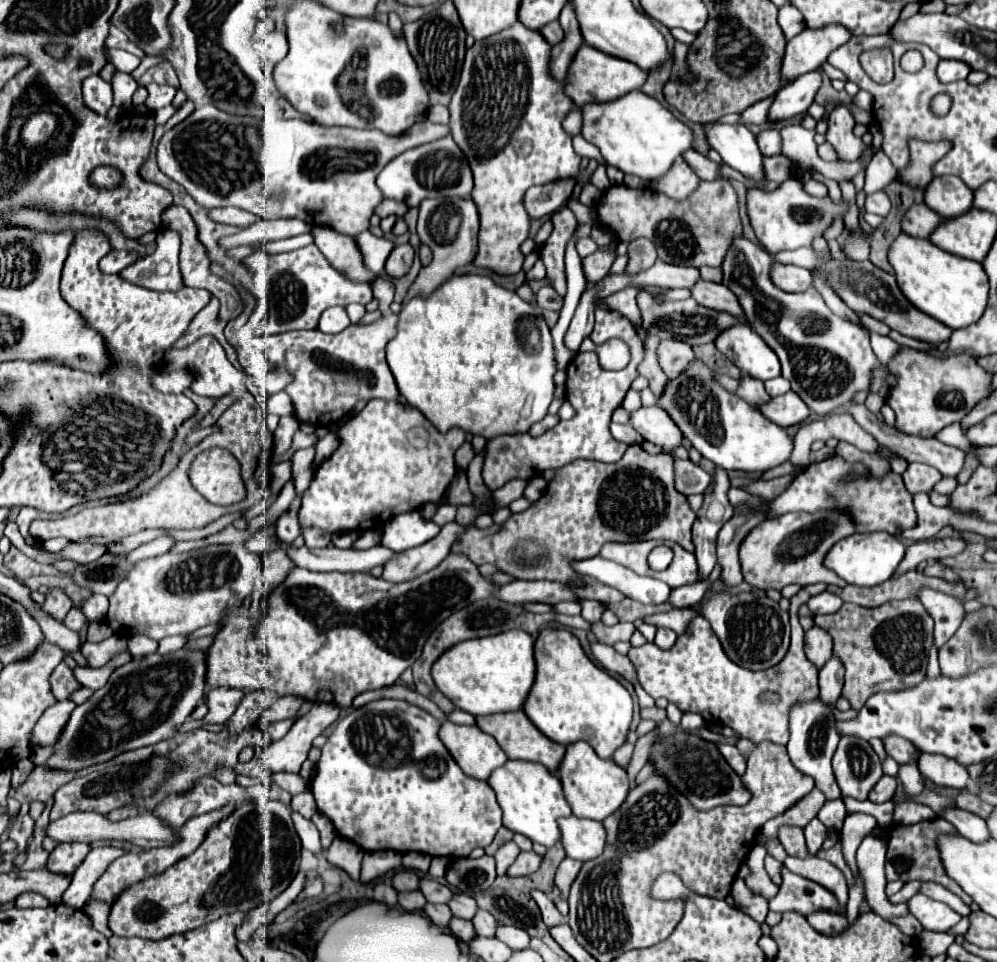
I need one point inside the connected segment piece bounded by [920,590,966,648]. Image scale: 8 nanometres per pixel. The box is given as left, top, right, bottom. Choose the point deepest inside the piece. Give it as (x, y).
(947, 612)

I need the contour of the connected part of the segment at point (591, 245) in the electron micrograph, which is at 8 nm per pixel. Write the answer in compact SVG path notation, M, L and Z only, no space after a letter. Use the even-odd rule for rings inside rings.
M590 236L578 238L578 240L576 240L576 250L578 250L580 258L586 258L586 256L590 256L590 254L594 254L594 252L598 250L598 244L596 244Z

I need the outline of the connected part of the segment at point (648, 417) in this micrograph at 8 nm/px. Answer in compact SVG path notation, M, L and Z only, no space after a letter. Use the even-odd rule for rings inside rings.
M642 406L630 416L630 424L642 434L644 440L650 440L664 452L674 452L674 448L682 444L682 432L660 406Z

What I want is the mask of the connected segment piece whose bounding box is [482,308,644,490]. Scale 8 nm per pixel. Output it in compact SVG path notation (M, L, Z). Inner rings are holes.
M596 308L596 326L590 338L596 346L604 344L610 338L622 338L630 348L632 360L622 370L604 370L598 362L596 352L576 354L566 370L566 400L576 410L576 416L572 420L560 420L552 430L544 432L538 438L524 438L524 434L500 434L492 438L486 444L486 458L482 468L482 478L490 490L504 486L512 478L528 478L544 472L546 468L562 468L578 458L616 462L626 452L626 444L614 440L608 426L612 412L622 404L632 380L638 376L636 366L644 354L642 340L628 318L624 318L620 312L608 312L602 308Z

